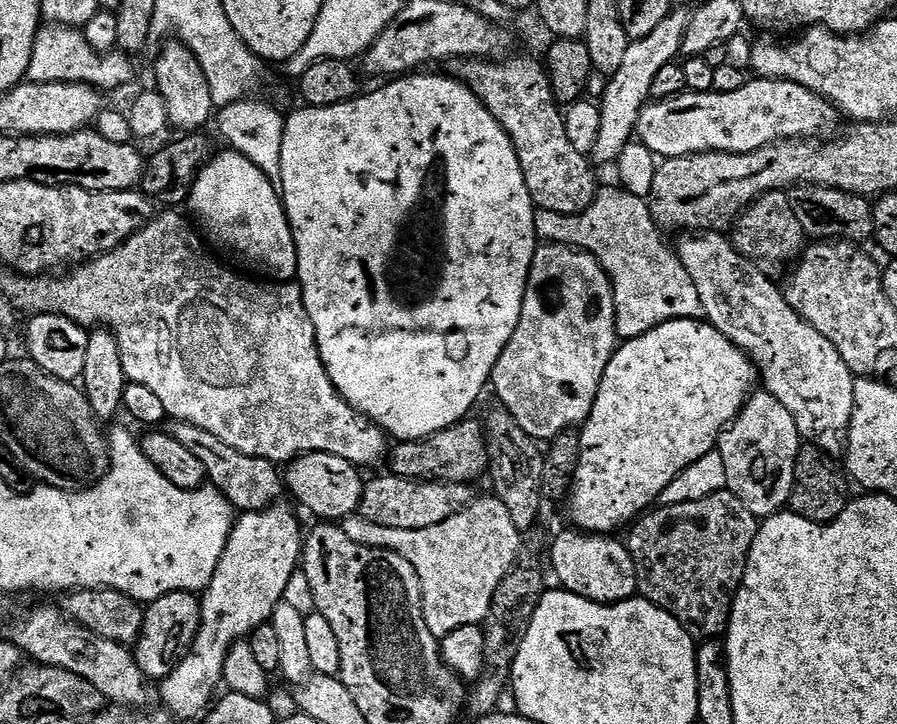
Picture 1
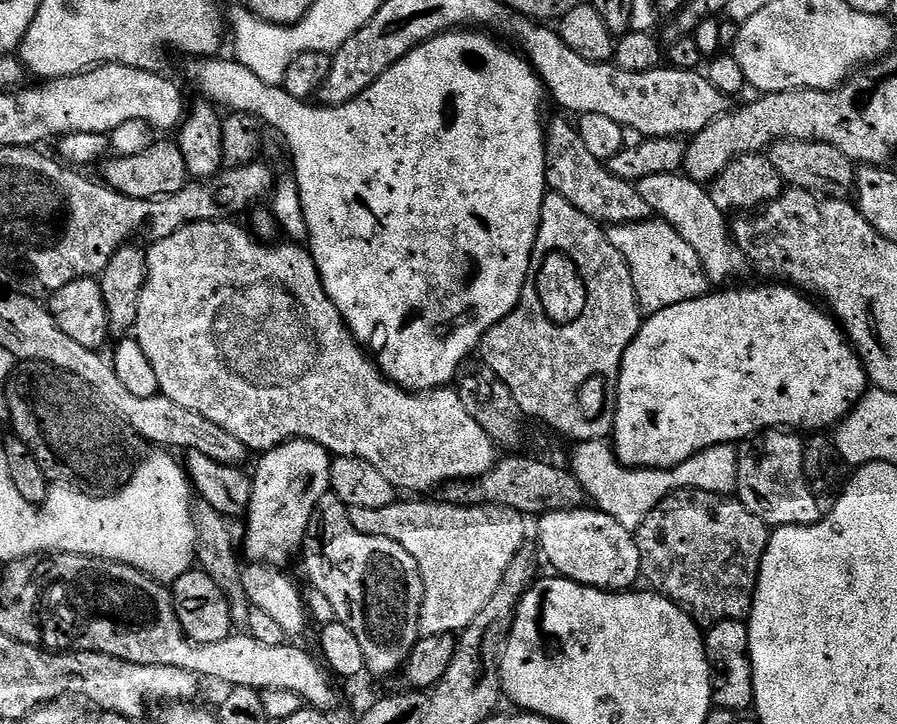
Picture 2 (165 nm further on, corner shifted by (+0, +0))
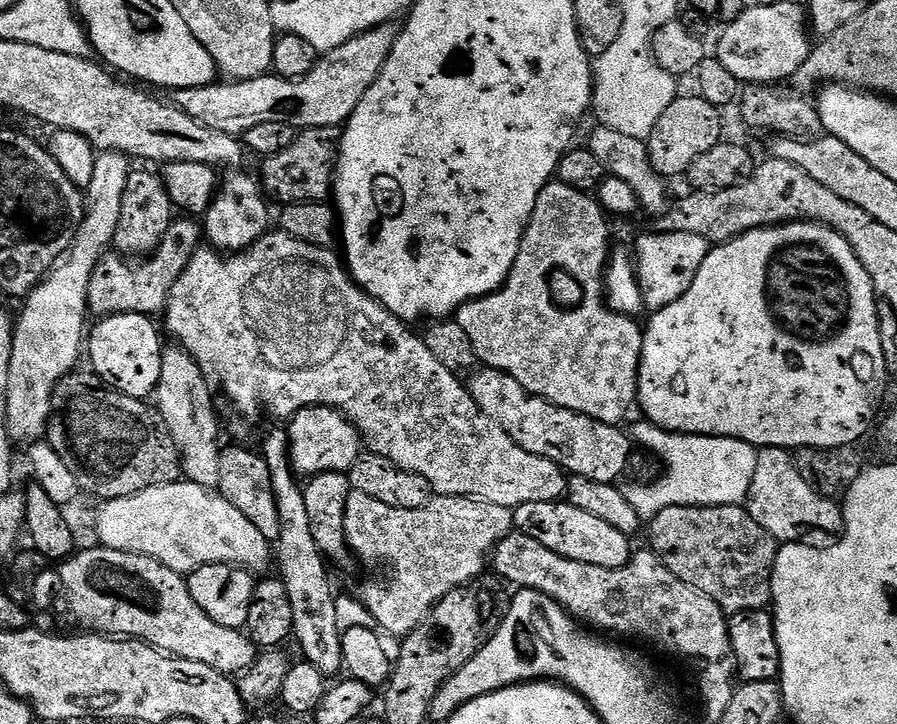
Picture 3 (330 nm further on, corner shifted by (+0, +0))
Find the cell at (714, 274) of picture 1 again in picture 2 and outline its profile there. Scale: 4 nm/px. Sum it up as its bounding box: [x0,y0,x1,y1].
[635,172,749,285]

